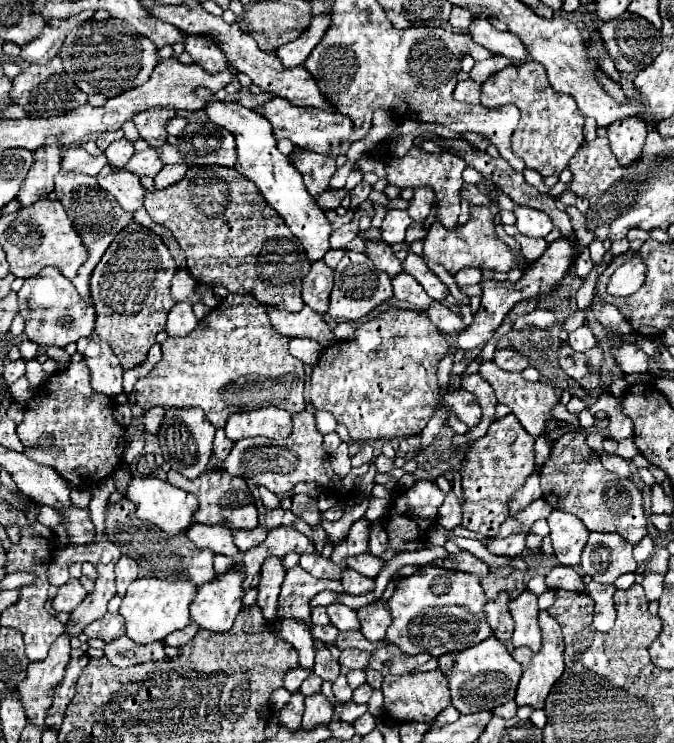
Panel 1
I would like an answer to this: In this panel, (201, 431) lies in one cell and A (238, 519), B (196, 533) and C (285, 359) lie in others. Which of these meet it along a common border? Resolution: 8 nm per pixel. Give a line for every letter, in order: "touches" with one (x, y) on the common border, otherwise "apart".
A: touches (185, 476)
B: apart
C: touches (197, 407)

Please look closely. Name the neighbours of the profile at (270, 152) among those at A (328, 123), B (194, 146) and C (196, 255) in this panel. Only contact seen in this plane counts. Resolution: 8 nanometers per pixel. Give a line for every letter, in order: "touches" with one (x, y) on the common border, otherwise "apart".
A: touches (269, 123)
B: touches (228, 132)
C: touches (275, 211)

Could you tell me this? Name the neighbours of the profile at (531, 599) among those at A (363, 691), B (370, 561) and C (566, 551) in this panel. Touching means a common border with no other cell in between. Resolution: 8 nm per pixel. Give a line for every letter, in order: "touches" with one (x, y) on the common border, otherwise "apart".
A: apart
B: apart
C: apart

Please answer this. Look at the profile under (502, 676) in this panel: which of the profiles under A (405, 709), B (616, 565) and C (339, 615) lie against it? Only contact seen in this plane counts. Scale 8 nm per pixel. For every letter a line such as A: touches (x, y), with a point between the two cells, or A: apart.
A: touches (448, 681)
B: apart
C: apart

